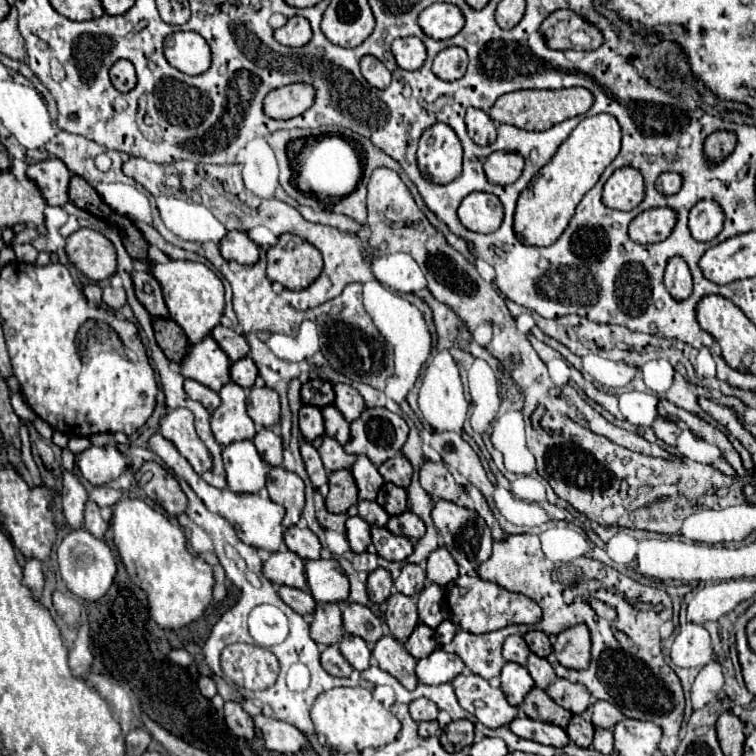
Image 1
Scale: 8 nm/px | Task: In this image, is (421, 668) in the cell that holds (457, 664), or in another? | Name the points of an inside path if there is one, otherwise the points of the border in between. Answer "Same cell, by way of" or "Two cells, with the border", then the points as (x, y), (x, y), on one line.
Same cell, by way of (441, 671)

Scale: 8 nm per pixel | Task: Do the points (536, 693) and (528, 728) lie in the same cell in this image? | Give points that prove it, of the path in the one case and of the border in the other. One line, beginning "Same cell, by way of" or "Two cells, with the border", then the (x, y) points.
Two cells, with the border (522, 714), (528, 716), (530, 719), (535, 719), (536, 721), (545, 721), (546, 723), (557, 725), (558, 727), (561, 727), (562, 729), (566, 730)

